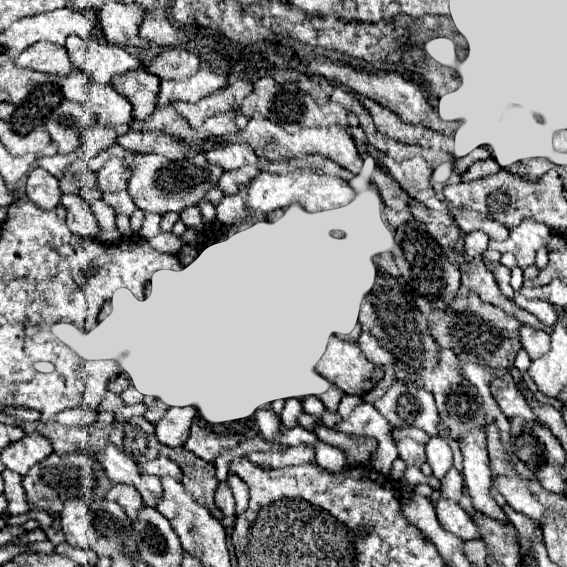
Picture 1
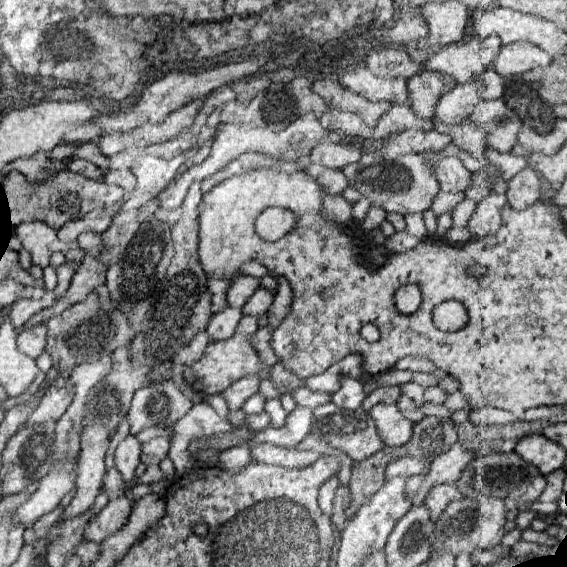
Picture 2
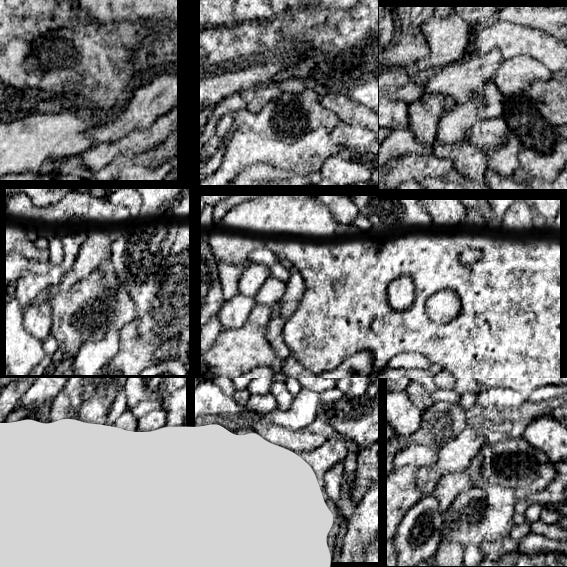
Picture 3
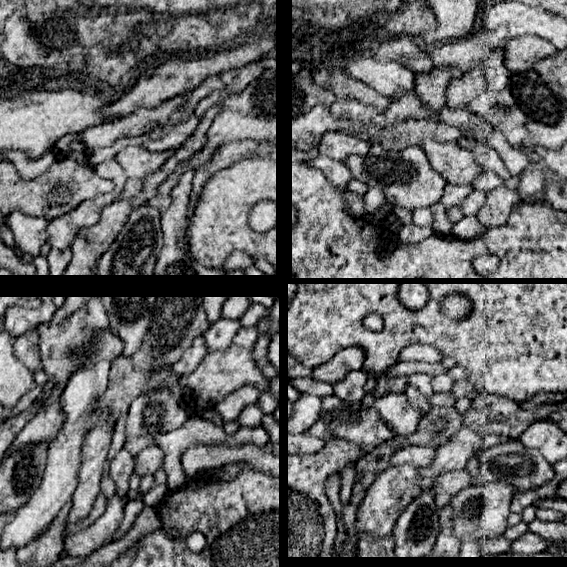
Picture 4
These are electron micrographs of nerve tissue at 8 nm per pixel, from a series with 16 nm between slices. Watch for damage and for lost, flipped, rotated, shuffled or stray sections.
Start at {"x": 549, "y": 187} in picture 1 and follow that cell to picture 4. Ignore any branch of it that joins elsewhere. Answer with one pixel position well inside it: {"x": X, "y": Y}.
{"x": 63, "y": 188}

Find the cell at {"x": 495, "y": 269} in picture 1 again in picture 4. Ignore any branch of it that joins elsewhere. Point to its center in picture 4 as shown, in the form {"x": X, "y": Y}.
{"x": 59, "y": 259}

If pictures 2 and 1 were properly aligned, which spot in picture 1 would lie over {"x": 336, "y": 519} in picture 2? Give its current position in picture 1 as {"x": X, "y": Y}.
{"x": 230, "y": 519}

